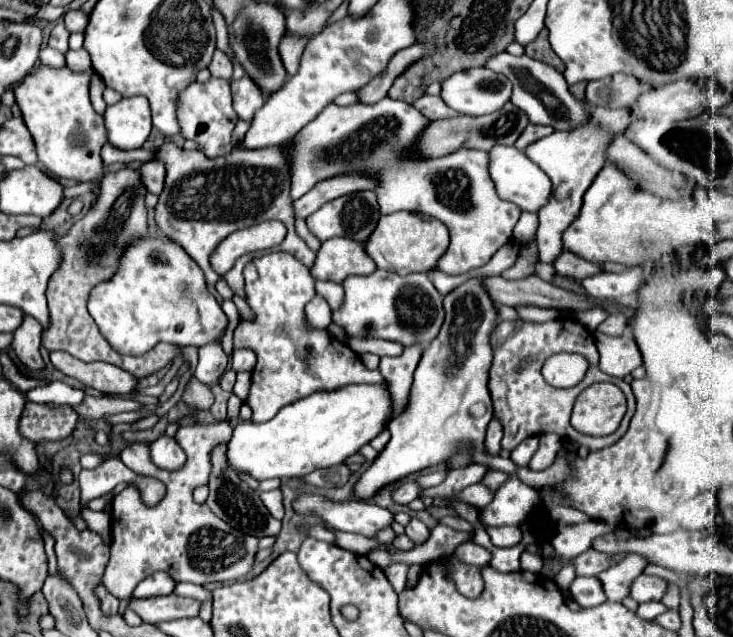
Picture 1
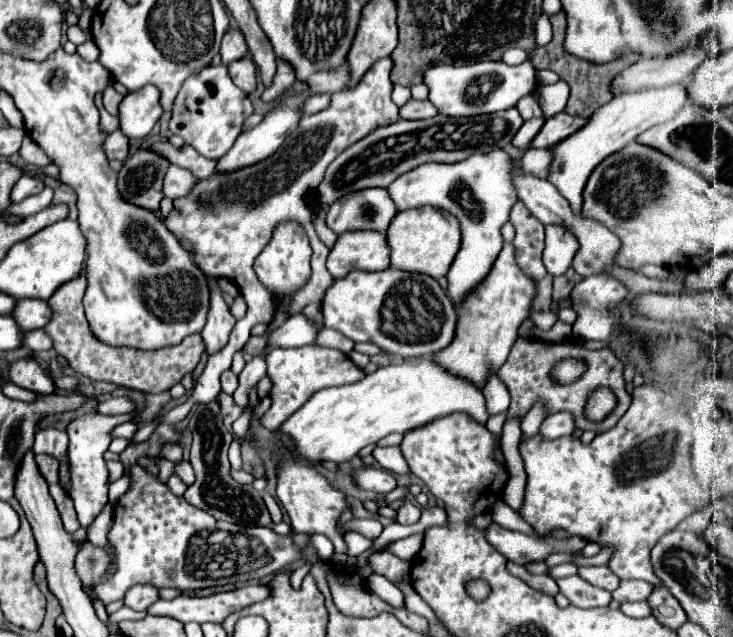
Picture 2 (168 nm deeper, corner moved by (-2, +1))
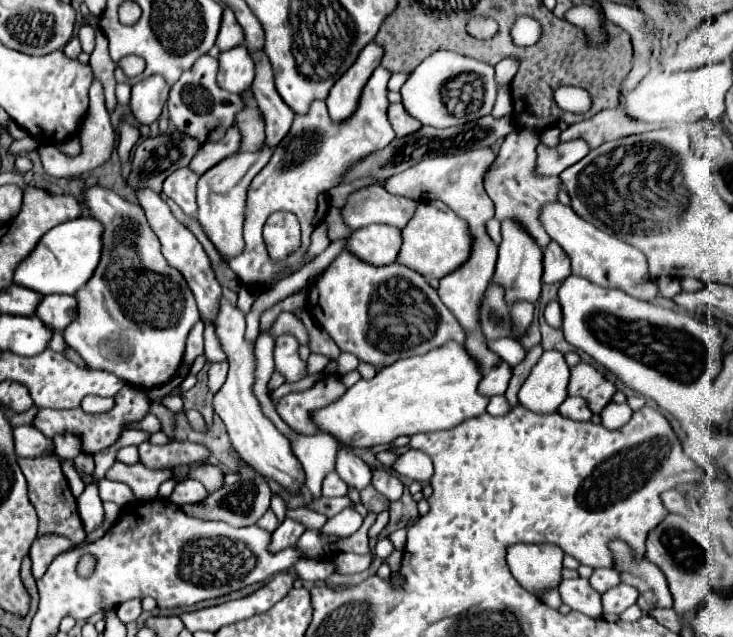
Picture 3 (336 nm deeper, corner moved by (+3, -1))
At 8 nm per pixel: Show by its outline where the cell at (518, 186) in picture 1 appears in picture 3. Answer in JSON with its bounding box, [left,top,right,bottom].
[542,202,658,300]

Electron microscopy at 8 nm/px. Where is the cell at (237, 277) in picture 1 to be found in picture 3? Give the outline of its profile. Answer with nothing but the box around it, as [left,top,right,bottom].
[228,66,394,286]

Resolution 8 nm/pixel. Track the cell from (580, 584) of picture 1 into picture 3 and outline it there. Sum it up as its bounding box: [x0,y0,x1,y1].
[558,578,602,618]

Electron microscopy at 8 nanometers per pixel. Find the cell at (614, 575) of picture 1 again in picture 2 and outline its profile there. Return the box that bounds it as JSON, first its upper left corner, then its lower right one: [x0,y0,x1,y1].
[577,566,621,592]

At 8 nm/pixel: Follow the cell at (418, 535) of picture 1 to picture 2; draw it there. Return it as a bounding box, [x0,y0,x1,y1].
[397,500,421,524]

